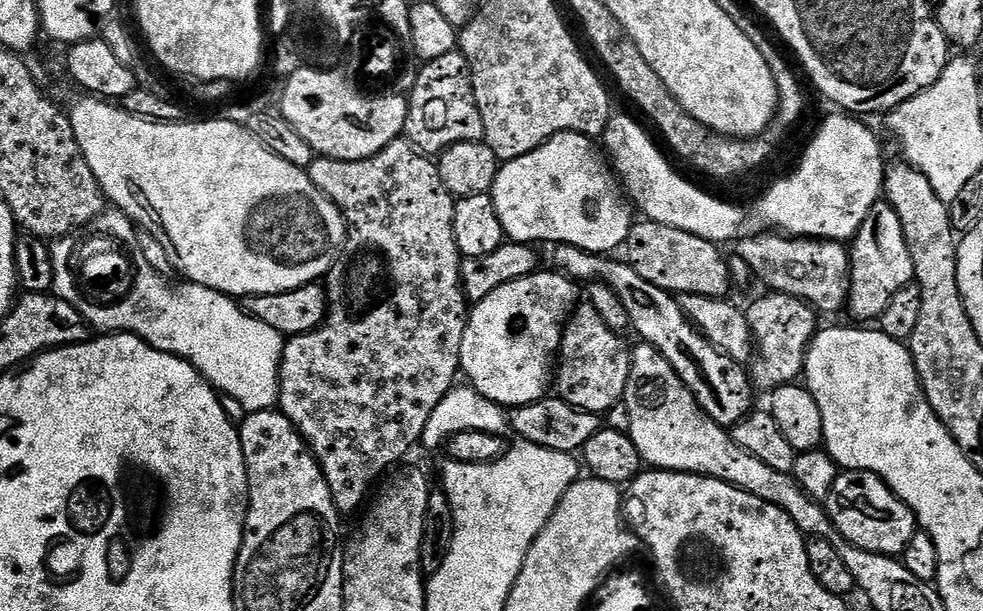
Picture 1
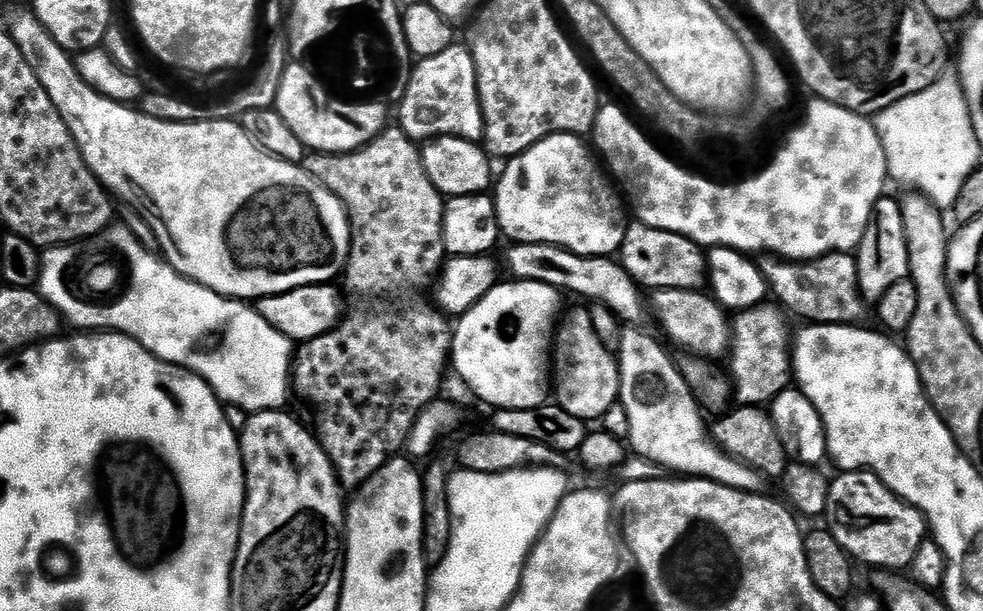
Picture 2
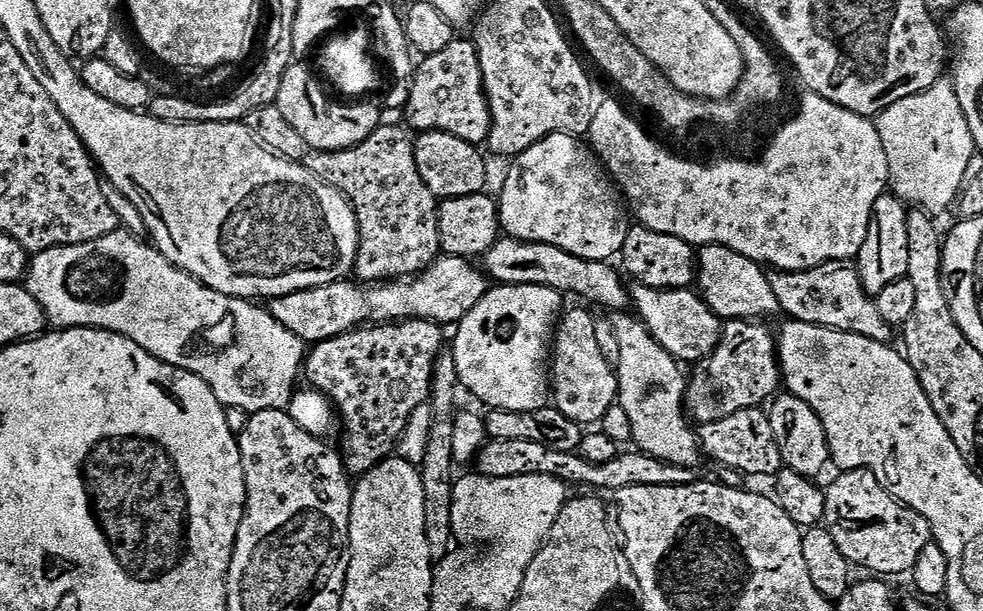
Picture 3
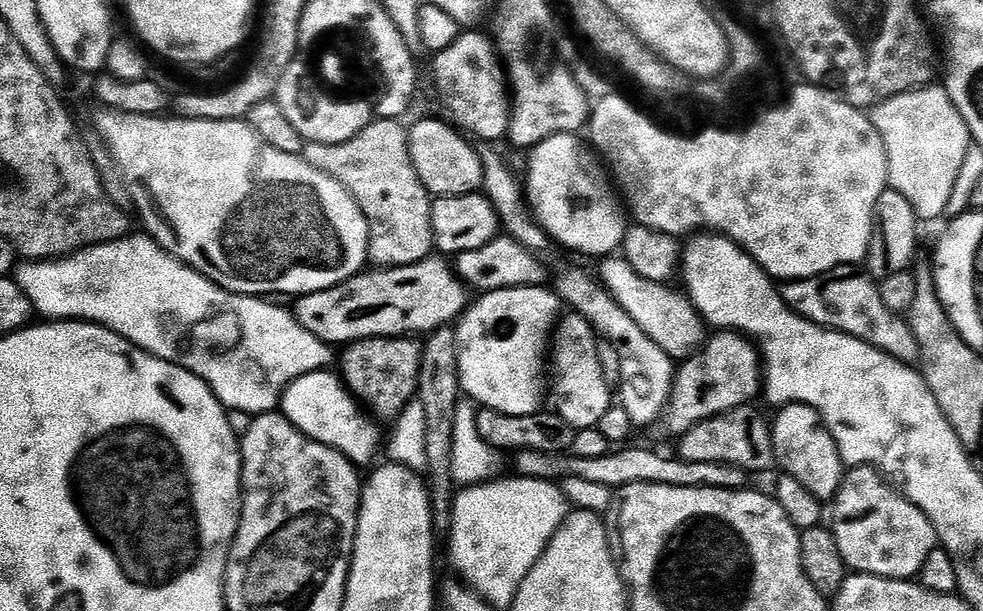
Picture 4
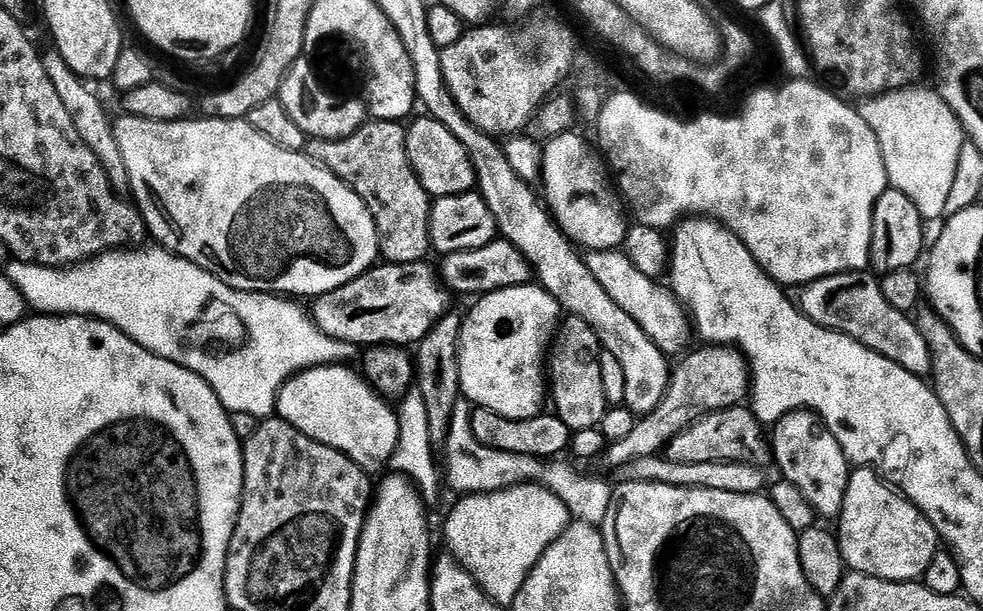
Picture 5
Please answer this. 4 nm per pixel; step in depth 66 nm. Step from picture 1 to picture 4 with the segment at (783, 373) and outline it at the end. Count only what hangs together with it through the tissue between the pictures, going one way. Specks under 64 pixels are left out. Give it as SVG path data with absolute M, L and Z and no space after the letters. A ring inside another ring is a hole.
M724 330L712 340L709 339L695 356L689 356L679 365L674 376L672 398L666 405L666 420L668 428L676 435L683 437L696 424L721 416L723 412L733 412L735 408L742 408L753 403L756 395L762 392L762 356L757 345L751 339L745 338L739 331Z

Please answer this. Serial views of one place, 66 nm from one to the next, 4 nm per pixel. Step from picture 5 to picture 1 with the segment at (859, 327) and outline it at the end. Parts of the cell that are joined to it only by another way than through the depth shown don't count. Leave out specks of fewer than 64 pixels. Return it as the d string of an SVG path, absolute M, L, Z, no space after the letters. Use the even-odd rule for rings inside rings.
M752 234L749 240L744 239L735 241L735 255L746 262L751 275L760 279L765 289L805 300L820 314L847 305L850 252L841 241L789 238L784 234Z

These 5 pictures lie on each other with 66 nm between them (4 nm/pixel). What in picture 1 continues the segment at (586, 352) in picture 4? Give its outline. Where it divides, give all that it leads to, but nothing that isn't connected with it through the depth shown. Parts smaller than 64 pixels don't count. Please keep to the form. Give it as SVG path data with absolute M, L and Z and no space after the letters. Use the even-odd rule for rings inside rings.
M584 302L573 311L562 329L554 388L559 399L584 412L605 414L624 399L632 369L632 348L598 314L593 304Z

